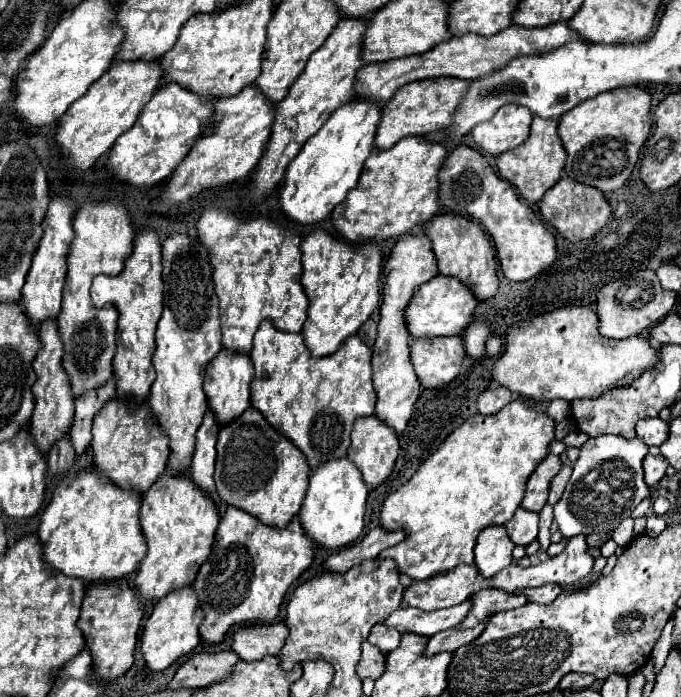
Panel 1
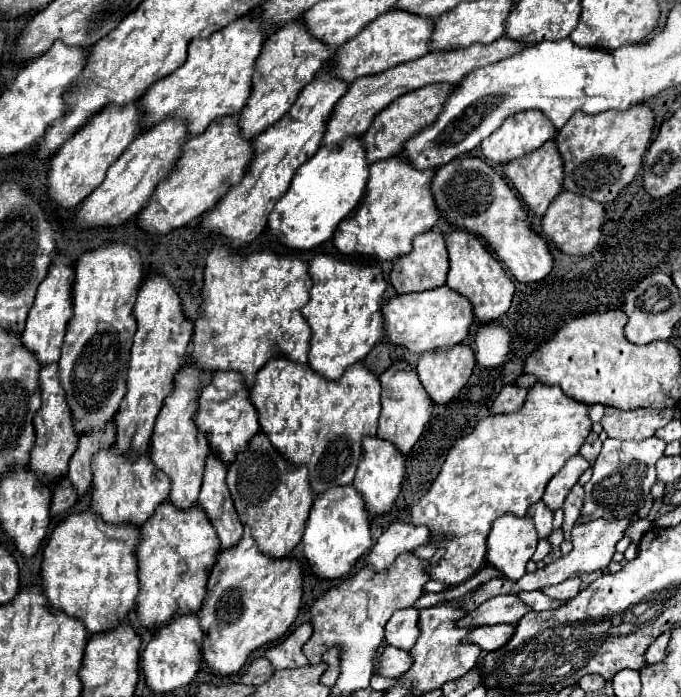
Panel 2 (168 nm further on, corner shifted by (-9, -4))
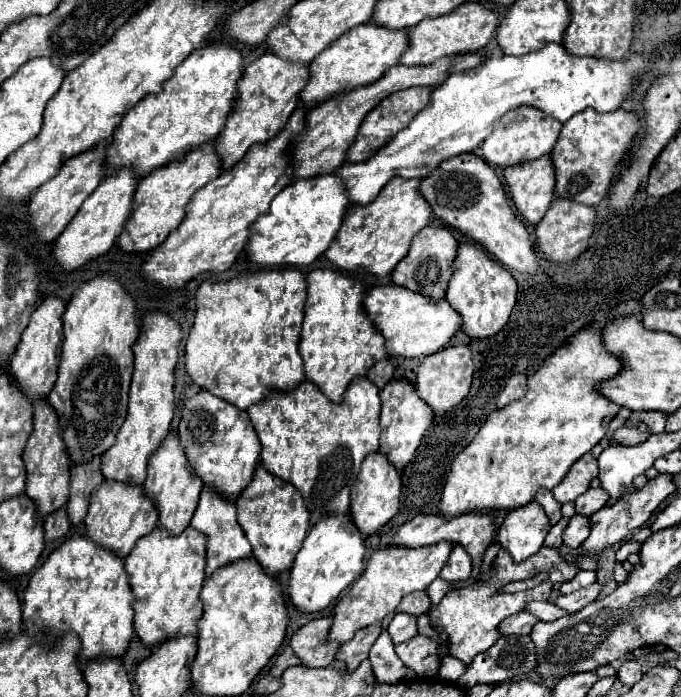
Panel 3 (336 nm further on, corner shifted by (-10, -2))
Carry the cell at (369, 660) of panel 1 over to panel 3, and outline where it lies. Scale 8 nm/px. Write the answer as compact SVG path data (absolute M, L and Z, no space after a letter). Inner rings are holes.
M417 635L411 641L395 645L395 653L417 675L433 677L437 673L437 667L439 667L437 645L429 637Z

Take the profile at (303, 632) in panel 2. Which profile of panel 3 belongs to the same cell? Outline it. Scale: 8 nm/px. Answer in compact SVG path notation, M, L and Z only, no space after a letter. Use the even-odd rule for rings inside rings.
M331 617L313 619L307 625L303 625L293 637L291 637L291 649L301 659L301 665L307 667L327 667L339 643L327 643L327 633L331 627Z

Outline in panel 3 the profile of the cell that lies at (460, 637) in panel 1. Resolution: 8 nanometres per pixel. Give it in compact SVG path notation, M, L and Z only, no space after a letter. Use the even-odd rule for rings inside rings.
M517 613L517 615L511 615L507 617L503 623L499 623L499 633L501 637L507 637L507 635L529 635L531 633L531 627L537 623L539 619L533 617L531 613Z

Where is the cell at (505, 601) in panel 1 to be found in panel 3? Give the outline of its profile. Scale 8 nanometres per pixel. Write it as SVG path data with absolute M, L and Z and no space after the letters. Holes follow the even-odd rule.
M593 583L585 589L579 589L579 591L571 593L571 595L559 595L553 603L559 605L559 609L563 609L567 613L575 613L575 611L581 611L585 605L589 605L591 601L595 601L599 591L601 591L599 583Z

